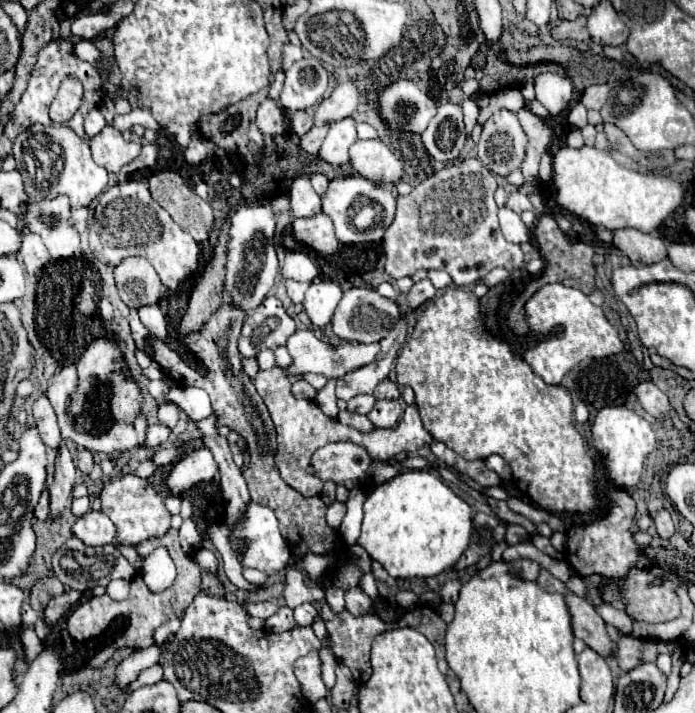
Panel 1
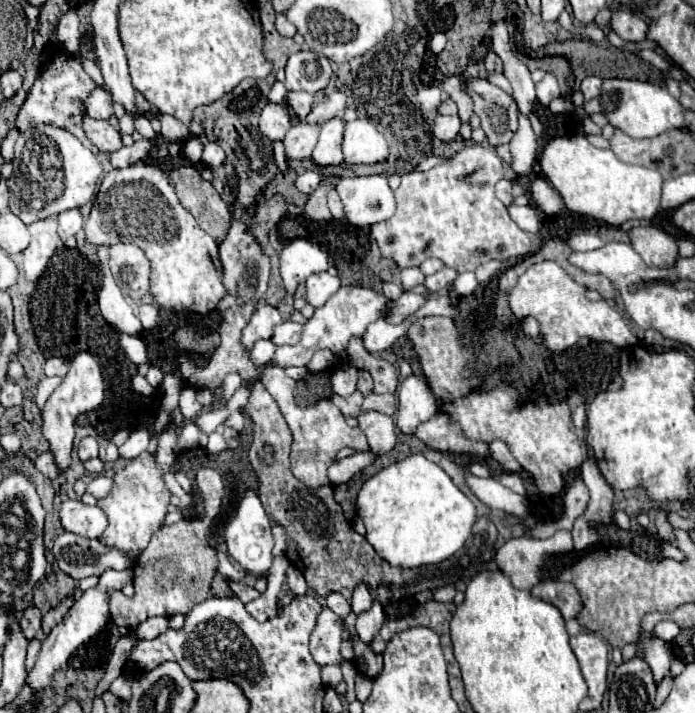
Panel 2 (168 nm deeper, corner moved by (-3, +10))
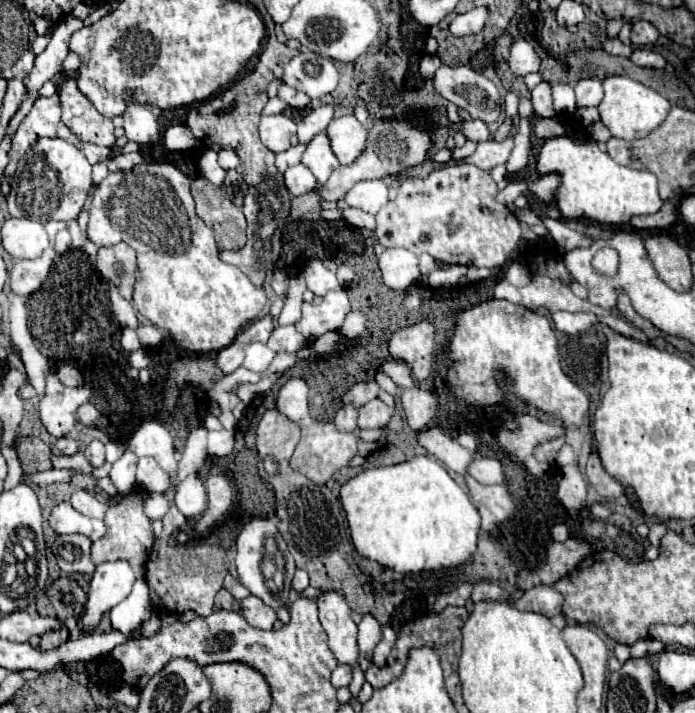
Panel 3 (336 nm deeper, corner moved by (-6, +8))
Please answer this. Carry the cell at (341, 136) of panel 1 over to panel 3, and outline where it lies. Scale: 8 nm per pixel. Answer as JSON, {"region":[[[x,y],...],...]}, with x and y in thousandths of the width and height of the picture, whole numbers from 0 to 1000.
{"region":[[[459,187],[445,198],[445,203],[433,220],[433,229],[442,237],[447,237],[456,257],[462,257],[462,259],[471,257],[473,245],[488,234],[488,229],[473,206],[473,195],[468,187]]]}

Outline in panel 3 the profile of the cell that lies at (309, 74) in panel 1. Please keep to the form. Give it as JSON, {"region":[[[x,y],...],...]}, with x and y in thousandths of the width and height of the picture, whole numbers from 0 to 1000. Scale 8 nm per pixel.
{"region":[[[439,72],[422,80],[410,91],[407,114],[447,139],[462,139],[482,128],[485,122],[485,97],[473,80],[462,80],[456,74]]]}

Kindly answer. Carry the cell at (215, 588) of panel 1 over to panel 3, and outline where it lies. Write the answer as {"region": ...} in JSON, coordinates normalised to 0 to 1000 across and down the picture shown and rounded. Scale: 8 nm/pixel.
{"region":[[[318,826],[309,837],[309,854],[329,854],[329,857],[344,857],[344,846],[329,835],[329,829]]]}

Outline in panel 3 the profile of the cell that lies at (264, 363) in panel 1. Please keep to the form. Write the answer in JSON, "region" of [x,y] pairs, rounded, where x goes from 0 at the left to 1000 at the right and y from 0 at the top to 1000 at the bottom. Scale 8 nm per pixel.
{"region":[[[361,481],[353,492],[353,506],[350,506],[350,515],[367,520],[367,523],[381,523],[387,509],[393,506],[396,495],[378,484],[378,481]]]}

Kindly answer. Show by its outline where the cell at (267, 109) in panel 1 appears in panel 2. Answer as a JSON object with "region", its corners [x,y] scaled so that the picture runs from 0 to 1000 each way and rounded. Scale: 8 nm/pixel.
{"region":[[[386,144],[377,153],[377,158],[374,158],[374,181],[388,198],[406,195],[417,178],[420,178],[417,153],[414,153],[412,144]]]}

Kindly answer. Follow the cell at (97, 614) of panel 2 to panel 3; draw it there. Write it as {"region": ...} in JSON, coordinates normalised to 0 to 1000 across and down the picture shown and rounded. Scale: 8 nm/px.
{"region":[[[168,784],[168,787],[142,790],[131,812],[119,877],[125,882],[137,882],[145,874],[145,865],[157,857],[157,851],[174,846],[174,840],[186,835],[191,818],[194,818],[194,804],[183,787]]]}

